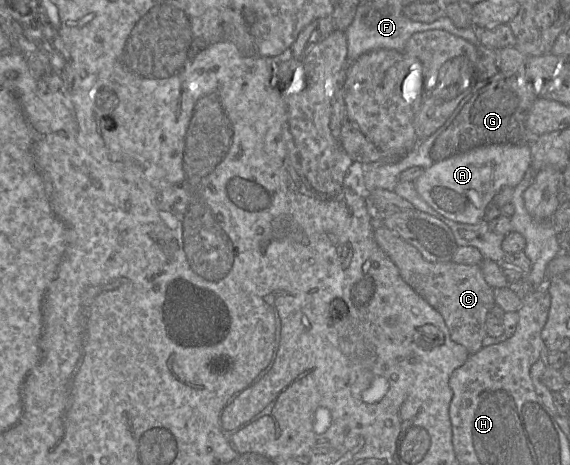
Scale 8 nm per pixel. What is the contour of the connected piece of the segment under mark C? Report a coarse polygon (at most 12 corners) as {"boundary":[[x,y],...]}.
{"boundary":[[382,224],[374,239],[470,355],[493,289],[480,266],[428,262]]}

